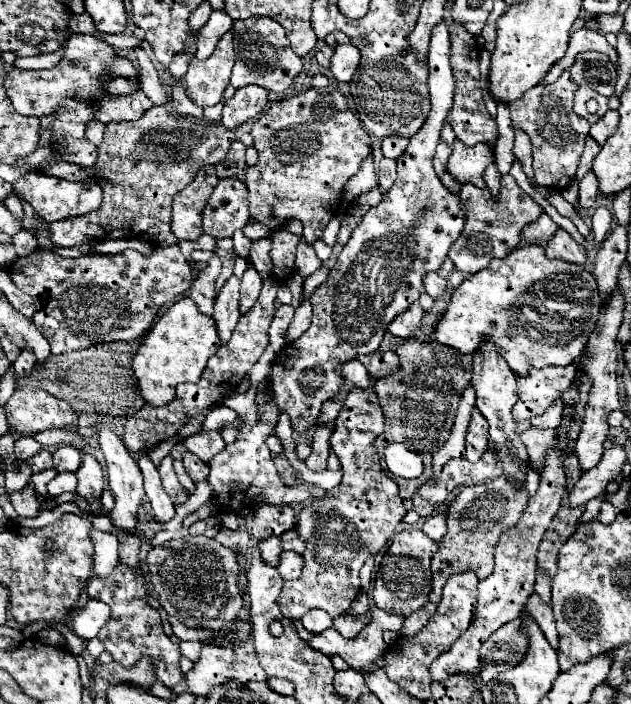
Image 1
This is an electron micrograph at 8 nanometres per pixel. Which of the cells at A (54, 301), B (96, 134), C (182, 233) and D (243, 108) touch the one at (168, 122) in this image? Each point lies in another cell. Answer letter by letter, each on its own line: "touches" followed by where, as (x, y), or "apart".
A: touches (165, 246)
B: touches (103, 135)
C: touches (176, 194)
D: touches (227, 128)

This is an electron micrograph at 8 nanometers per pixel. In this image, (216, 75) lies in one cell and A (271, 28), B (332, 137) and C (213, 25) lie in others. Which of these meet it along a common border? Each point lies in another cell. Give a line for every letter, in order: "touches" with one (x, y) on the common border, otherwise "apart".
A: touches (234, 55)
B: apart
C: touches (213, 51)

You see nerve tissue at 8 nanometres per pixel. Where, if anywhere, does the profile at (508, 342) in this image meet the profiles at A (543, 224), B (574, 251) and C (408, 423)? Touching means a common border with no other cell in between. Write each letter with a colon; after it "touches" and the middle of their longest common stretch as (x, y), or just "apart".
A: touches (536, 242)
B: touches (560, 259)
C: touches (451, 346)

